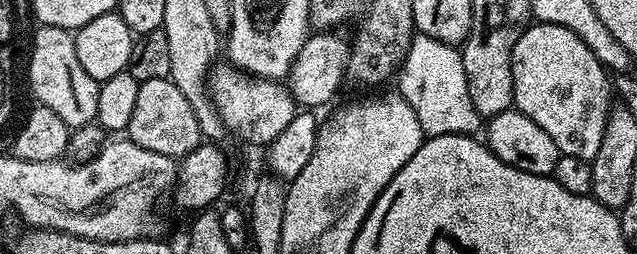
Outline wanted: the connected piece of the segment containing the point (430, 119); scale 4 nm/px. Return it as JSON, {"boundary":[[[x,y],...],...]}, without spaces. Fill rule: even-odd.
{"boundary":[[[416,36],[412,39],[412,47],[408,49],[408,55],[404,58],[404,64],[400,67],[398,71],[398,83],[400,82],[400,87],[398,87],[398,93],[401,98],[410,104],[410,108],[414,110],[414,116],[418,118],[418,124],[424,129],[425,135],[428,138],[438,138],[446,137],[448,135],[467,135],[472,136],[477,132],[476,129],[481,129],[482,119],[480,114],[474,108],[474,104],[470,100],[470,92],[468,91],[468,81],[466,80],[466,72],[464,71],[464,60],[459,49],[453,48],[451,46],[443,46],[440,42],[435,42],[432,38],[425,38],[423,36]]]}

